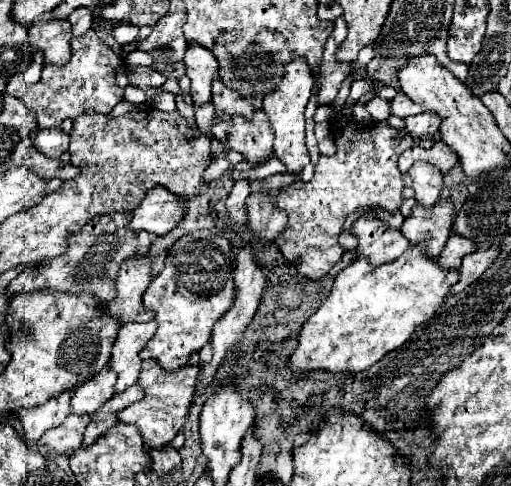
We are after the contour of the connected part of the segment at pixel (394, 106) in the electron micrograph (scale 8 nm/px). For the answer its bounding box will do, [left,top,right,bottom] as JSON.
[390,94,422,118]

